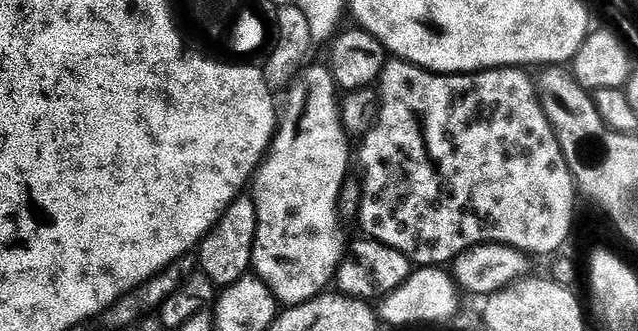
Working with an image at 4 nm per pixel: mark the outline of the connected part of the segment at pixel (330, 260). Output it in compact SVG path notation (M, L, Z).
M325 63L313 64L306 64L288 86L284 94L285 110L280 110L273 144L251 181L251 196L257 208L251 269L285 307L301 305L326 292L337 276L337 268L347 248L347 237L341 234L341 225L337 222L337 204L341 201L341 188L349 173L350 138L342 125L339 86L333 79L333 70Z

